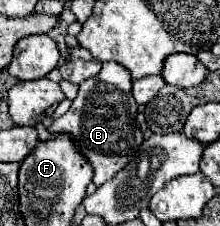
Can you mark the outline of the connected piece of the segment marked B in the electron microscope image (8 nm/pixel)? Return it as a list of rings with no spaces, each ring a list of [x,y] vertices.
[[[105,61],[101,63],[103,69],[97,73],[97,77],[87,79],[79,85],[79,93],[71,105],[71,109],[57,117],[53,125],[49,127],[51,135],[67,133],[79,147],[79,151],[85,155],[85,159],[93,167],[93,183],[101,187],[105,181],[109,181],[117,171],[121,171],[131,157],[137,153],[143,135],[137,127],[137,103],[131,95],[131,75],[121,67],[119,63]]]

